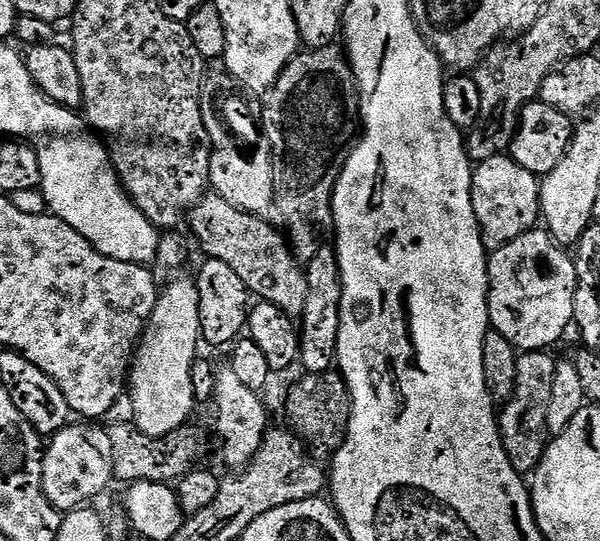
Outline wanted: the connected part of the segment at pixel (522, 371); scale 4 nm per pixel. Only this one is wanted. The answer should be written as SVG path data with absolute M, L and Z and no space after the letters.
M540 350L522 352L516 364L516 388L497 415L504 452L514 471L526 476L540 464L548 445L548 400L552 396L552 376L556 365L549 353Z

